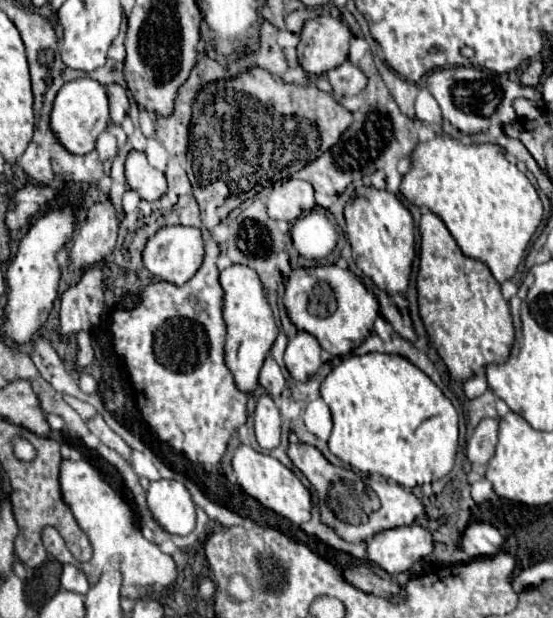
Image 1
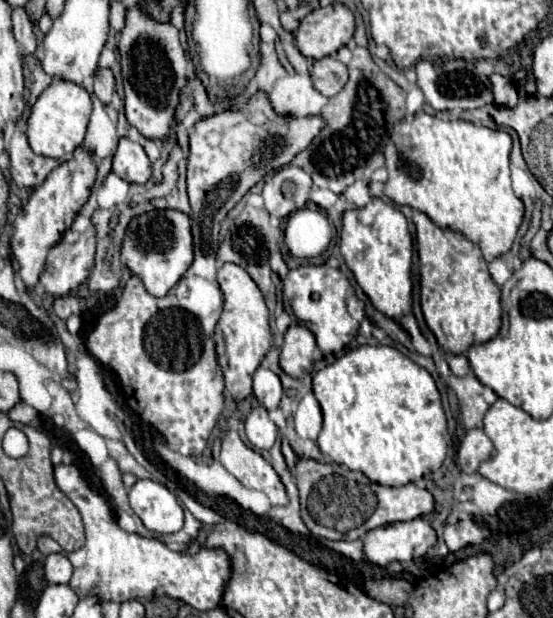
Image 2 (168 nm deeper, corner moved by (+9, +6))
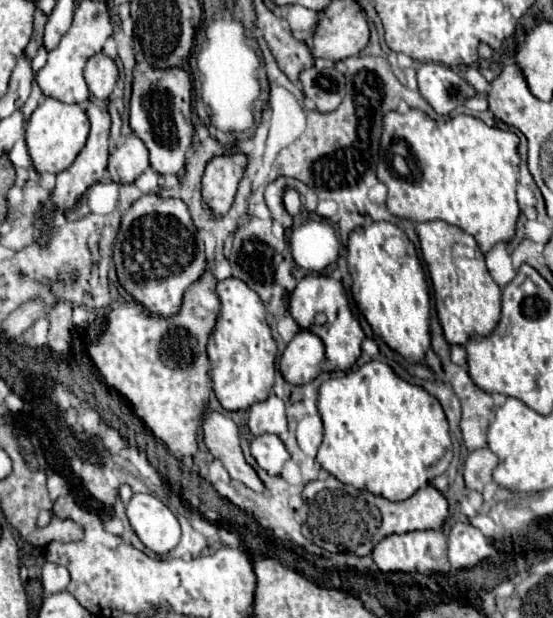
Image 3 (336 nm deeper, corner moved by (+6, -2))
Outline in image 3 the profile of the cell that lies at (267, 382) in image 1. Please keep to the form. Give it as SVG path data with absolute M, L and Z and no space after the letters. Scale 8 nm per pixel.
M269 394L267 400L263 402L255 402L249 408L249 430L251 434L281 434L287 430L287 418L285 418L285 402L275 396Z

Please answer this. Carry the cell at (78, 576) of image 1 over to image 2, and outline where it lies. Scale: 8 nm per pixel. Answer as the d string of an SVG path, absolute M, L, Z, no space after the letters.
M48 554L44 562L44 576L48 584L68 584L72 578L72 564L64 554Z

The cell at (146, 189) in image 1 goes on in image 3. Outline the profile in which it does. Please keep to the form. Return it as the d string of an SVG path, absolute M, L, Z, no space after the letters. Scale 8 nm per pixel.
M127 136L123 144L119 144L109 154L109 174L113 182L133 184L145 170L149 168L149 152L147 146L135 136Z

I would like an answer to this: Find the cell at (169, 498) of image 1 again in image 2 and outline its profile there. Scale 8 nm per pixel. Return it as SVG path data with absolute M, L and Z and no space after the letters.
M138 480L128 492L128 500L136 516L150 532L172 534L184 526L182 506L160 482Z

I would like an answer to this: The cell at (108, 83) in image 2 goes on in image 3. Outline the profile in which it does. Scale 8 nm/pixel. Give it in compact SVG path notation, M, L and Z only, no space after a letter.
M97 54L95 58L91 58L91 62L87 62L85 66L85 82L91 94L99 100L109 100L117 78L119 78L119 72L115 62L103 54Z

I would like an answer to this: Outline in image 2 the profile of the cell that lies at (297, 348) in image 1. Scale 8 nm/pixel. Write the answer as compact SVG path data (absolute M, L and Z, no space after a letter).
M292 324L284 334L284 346L280 352L280 368L294 378L312 372L312 354L316 348L314 334L300 324Z

